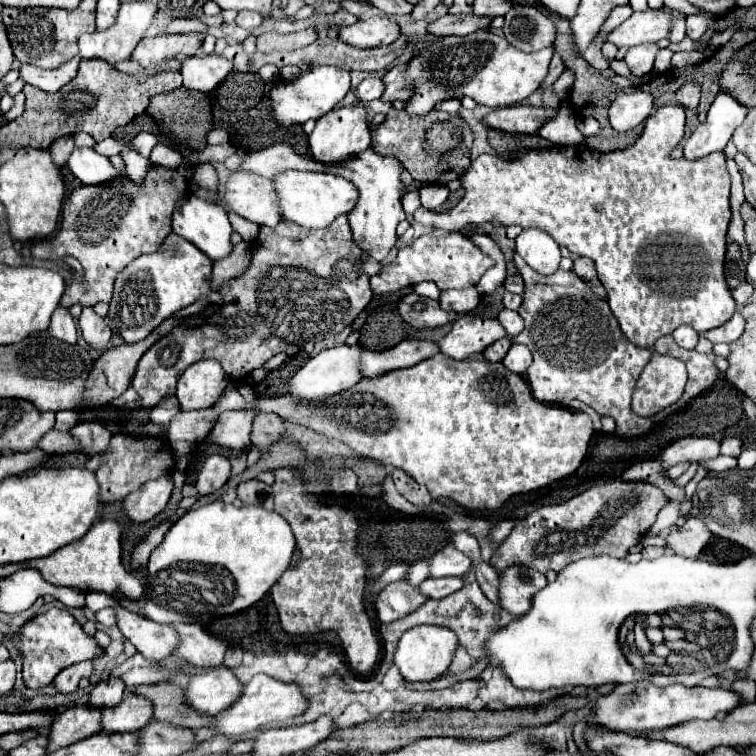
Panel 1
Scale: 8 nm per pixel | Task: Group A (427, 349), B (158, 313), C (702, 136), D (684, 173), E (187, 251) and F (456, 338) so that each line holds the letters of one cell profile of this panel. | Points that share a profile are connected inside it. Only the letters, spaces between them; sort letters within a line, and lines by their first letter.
A
B E
C
D
F

